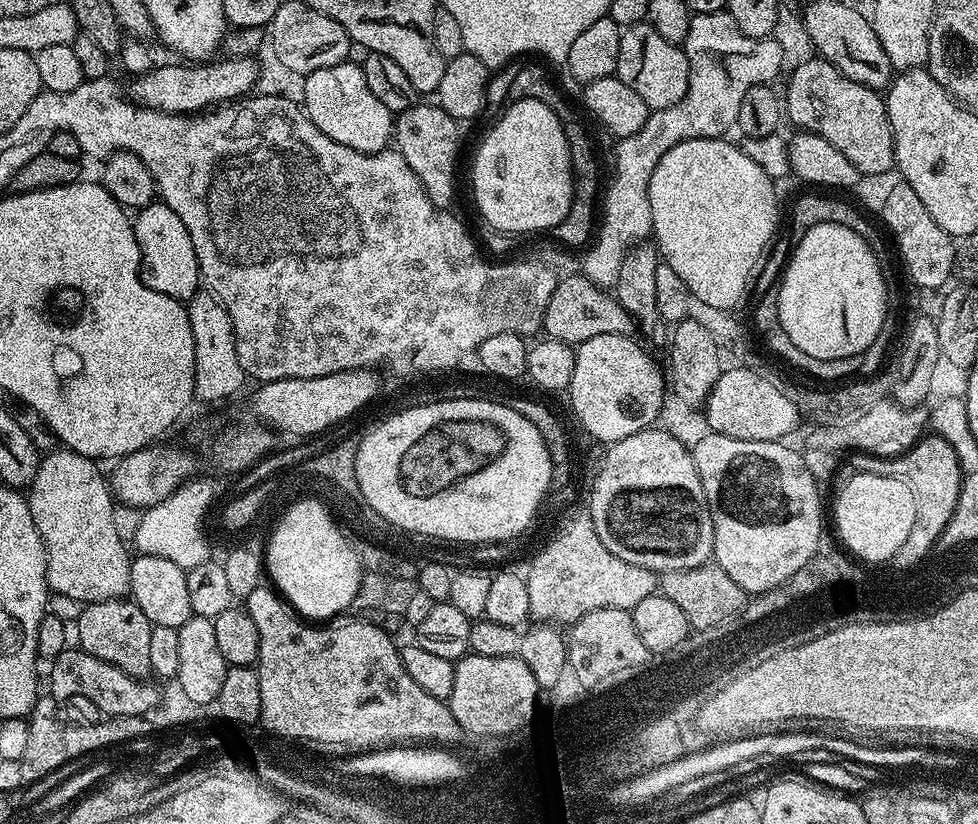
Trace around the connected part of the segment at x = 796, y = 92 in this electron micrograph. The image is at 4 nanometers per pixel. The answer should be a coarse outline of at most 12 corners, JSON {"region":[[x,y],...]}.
{"region":[[813,58],[782,108],[842,150],[861,177],[893,171],[877,89]]}

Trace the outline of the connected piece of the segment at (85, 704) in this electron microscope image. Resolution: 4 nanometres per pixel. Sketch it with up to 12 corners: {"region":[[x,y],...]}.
{"region":[[41,695],[27,717],[24,784],[94,754],[98,706]]}

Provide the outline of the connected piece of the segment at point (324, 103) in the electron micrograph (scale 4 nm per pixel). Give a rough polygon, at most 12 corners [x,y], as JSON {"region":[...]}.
{"region":[[363,67],[303,77],[302,107],[326,138],[385,151],[394,113]]}

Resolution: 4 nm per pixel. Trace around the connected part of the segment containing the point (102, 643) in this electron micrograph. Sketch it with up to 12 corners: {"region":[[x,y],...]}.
{"region":[[131,598],[87,605],[79,651],[137,678],[153,675],[153,627]]}

